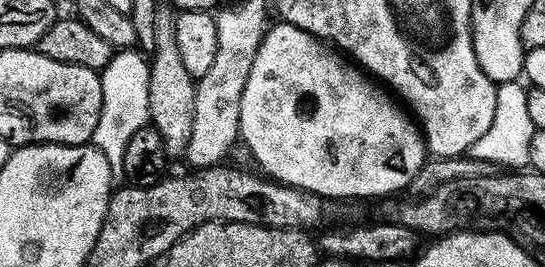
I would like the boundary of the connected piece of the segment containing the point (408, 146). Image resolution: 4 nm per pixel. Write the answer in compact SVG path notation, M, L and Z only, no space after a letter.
M277 22L274 28L272 25L266 31L253 59L251 74L247 78L247 86L241 95L241 131L239 136L243 144L245 140L250 154L257 159L258 166L262 168L258 169L266 177L272 178L278 184L301 188L304 192L314 192L326 198L385 196L388 192L399 191L400 188L401 191L408 189L409 183L413 181L415 174L419 174L419 170L427 159L425 137L421 135L420 127L415 123L414 117L376 79L370 78L356 63L350 62L344 55L338 54L328 43L318 40L310 32L304 32L284 22Z

